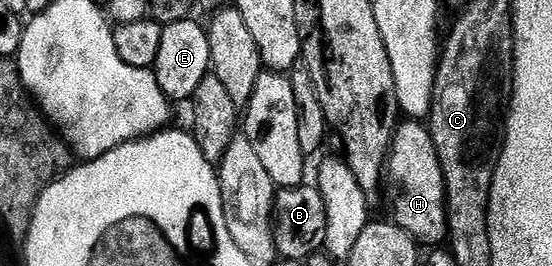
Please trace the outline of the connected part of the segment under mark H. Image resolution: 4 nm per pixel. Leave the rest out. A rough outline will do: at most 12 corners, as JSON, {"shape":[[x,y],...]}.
{"shape":[[403,119],[384,161],[389,219],[446,240],[446,187],[429,127]]}

